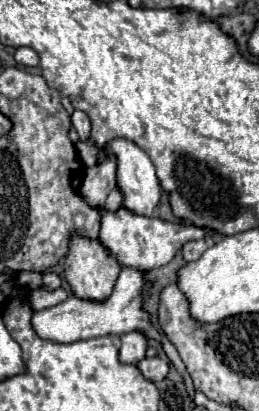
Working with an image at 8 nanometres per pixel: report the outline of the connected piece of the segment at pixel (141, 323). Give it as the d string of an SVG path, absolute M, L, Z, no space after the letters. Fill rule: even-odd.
M122 268L120 276L114 284L112 294L106 300L82 300L76 296L70 296L66 302L46 308L44 312L34 312L32 326L36 334L44 340L52 342L78 342L88 340L96 336L106 334L126 334L130 330L140 330L148 334L148 338L158 338L158 330L154 328L150 314L144 310L144 290L148 286L146 282L148 272L138 268Z

